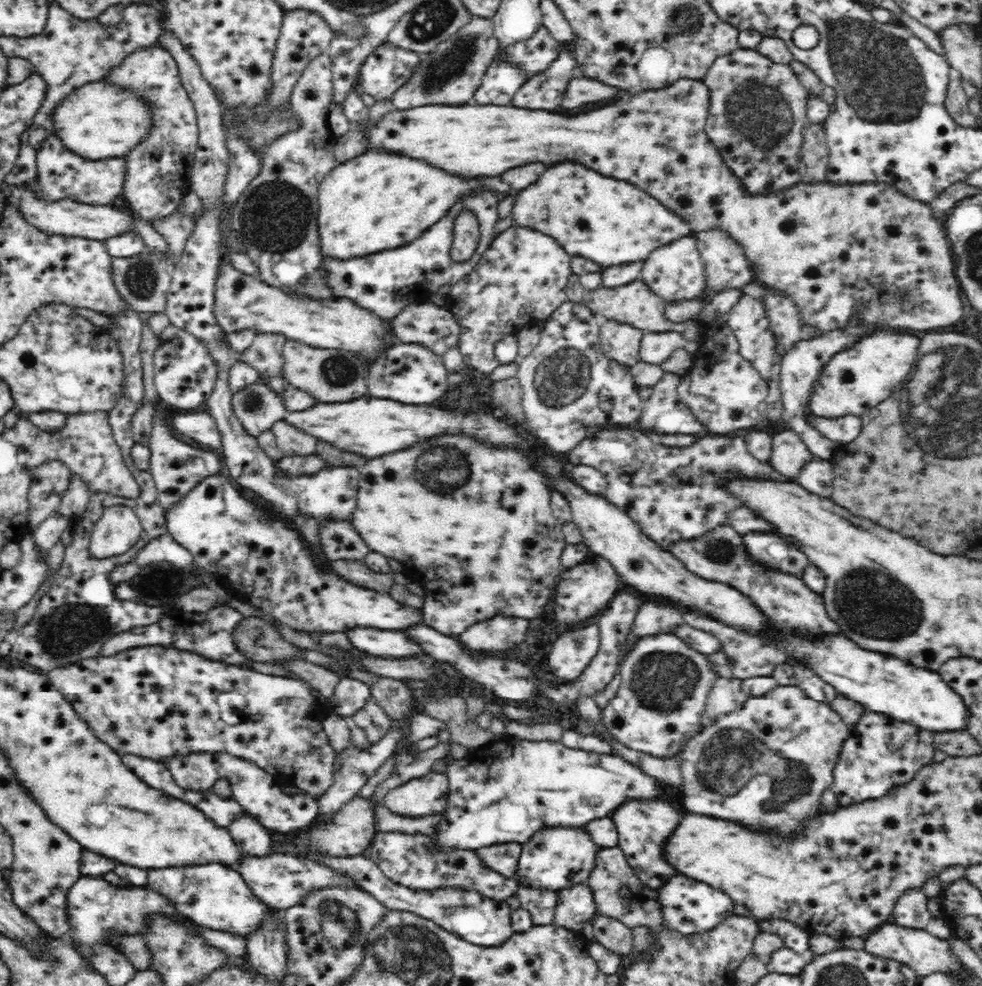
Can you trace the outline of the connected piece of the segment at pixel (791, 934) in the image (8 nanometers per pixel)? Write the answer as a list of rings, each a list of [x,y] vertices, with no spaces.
[[[766,917],[758,920],[758,926],[762,932],[778,935],[784,941],[784,947],[808,954],[809,932],[800,925],[782,918]]]

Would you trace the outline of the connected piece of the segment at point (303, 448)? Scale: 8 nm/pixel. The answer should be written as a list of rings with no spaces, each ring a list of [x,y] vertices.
[[[282,421],[273,424],[270,430],[274,430],[277,446],[285,456],[306,457],[315,454],[318,440],[314,440],[314,436],[306,436]]]

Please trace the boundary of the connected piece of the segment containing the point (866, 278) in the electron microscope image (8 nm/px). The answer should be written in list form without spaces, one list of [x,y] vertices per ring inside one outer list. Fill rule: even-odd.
[[[680,78],[673,85],[662,87],[659,89],[651,89],[644,91],[643,94],[634,95],[630,100],[624,102],[622,99],[615,100],[614,106],[606,105],[606,108],[594,109],[594,112],[576,116],[576,118],[564,118],[552,112],[544,112],[544,110],[528,110],[516,108],[511,105],[502,106],[440,106],[440,104],[430,104],[430,106],[418,106],[418,108],[407,108],[404,110],[394,109],[387,112],[378,120],[366,117],[363,121],[354,124],[358,128],[358,132],[364,138],[368,138],[368,151],[386,150],[398,156],[408,156],[414,160],[422,160],[434,168],[444,170],[450,176],[458,176],[464,180],[480,180],[480,178],[496,178],[502,176],[504,172],[528,164],[528,162],[542,162],[545,165],[552,165],[552,162],[558,160],[580,160],[586,166],[602,172],[604,176],[612,176],[620,178],[620,180],[630,180],[638,185],[638,188],[649,192],[654,198],[661,200],[670,210],[685,216],[690,223],[692,232],[711,229],[719,225],[726,229],[734,237],[734,239],[742,243],[745,248],[746,258],[750,261],[750,268],[760,268],[761,278],[769,285],[782,289],[783,292],[789,294],[794,303],[802,308],[802,315],[809,324],[818,325],[822,332],[818,336],[841,327],[850,316],[851,308],[856,301],[864,303],[864,312],[862,317],[864,321],[870,323],[871,328],[896,328],[902,331],[908,331],[922,334],[930,329],[950,326],[956,324],[964,312],[966,312],[966,296],[963,295],[960,281],[955,274],[954,264],[954,248],[951,247],[950,239],[946,234],[946,227],[943,225],[944,219],[939,219],[934,215],[933,208],[926,201],[918,200],[914,197],[906,195],[906,193],[898,191],[893,184],[886,182],[862,181],[859,183],[838,183],[834,181],[820,182],[800,182],[793,187],[784,188],[780,192],[770,196],[750,196],[741,188],[739,180],[735,178],[732,171],[724,164],[722,156],[718,149],[714,147],[711,140],[707,138],[705,131],[705,122],[707,121],[708,109],[710,108],[710,88],[704,84],[703,80],[693,80],[692,78]]]

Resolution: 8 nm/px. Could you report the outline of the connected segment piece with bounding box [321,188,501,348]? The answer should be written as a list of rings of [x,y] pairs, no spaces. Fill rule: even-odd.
[[[474,189],[460,195],[450,205],[444,216],[431,224],[418,238],[398,248],[380,251],[364,258],[334,260],[323,258],[321,270],[330,294],[335,298],[350,299],[356,306],[376,315],[387,330],[383,336],[385,346],[390,348],[401,342],[392,327],[393,320],[410,303],[426,302],[439,290],[440,286],[450,284],[456,287],[468,276],[475,264],[478,264],[482,253],[489,247],[494,238],[494,225],[500,219],[498,201],[500,195],[493,189]],[[461,208],[474,211],[480,221],[480,240],[476,250],[465,261],[452,261],[450,249],[453,239],[452,227],[454,218]]]

